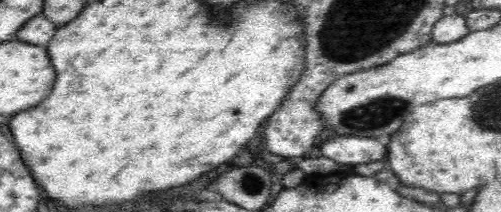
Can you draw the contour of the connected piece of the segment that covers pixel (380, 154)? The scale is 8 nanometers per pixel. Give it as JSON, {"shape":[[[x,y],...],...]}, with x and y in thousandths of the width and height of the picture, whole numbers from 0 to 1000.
{"shape":[[[665,642],[641,689],[645,736],[691,783],[711,783],[741,759],[770,769],[772,684],[776,646],[717,646],[717,642]]]}

